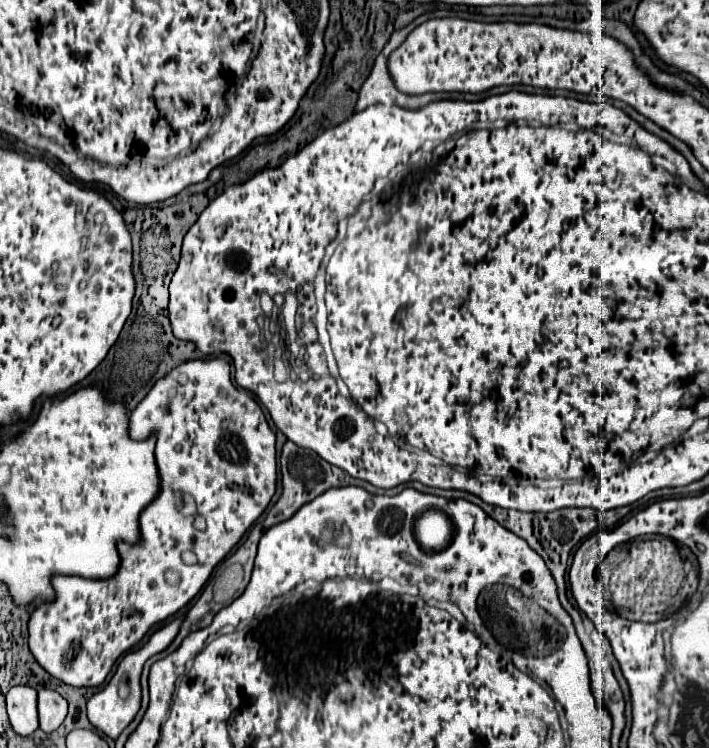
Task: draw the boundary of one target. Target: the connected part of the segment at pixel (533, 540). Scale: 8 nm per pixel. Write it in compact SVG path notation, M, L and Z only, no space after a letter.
M494 506L492 514L490 514L490 516L492 516L496 522L500 522L504 528L508 528L508 530L512 530L514 534L518 534L520 538L524 538L524 540L530 544L530 548L536 550L536 552L546 560L546 564L548 564L548 568L550 568L550 572L552 572L552 576L554 576L554 580L556 580L556 584L558 584L560 602L562 602L562 606L566 608L566 612L572 616L580 640L582 640L582 638L590 638L590 634L588 634L588 632L584 630L584 626L582 626L580 612L578 612L578 610L568 602L568 598L566 598L566 580L564 580L564 576L566 576L566 564L568 564L568 556L570 556L572 548L574 548L582 538L588 536L588 518L590 518L590 514L592 514L592 512L590 512L588 508L562 508L562 510L548 512L548 514L542 514L542 512L534 514L534 512L504 510L504 508L500 508L500 506Z

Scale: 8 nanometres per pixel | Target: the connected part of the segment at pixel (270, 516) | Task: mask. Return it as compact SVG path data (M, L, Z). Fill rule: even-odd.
M286 440L284 446L282 446L282 454L280 454L280 472L282 472L282 494L280 494L278 502L266 512L266 518L262 520L264 530L268 530L270 526L274 526L274 524L278 524L278 522L288 520L290 516L296 514L296 510L298 510L302 504L314 500L316 496L320 496L320 494L326 492L328 488L334 488L334 486L348 486L348 484L362 486L362 488L366 488L368 492L370 492L370 488L372 488L372 484L348 476L344 470L340 470L340 468L332 466L330 462L318 458L312 450L300 448L300 446L296 446L294 442L290 442L290 440Z

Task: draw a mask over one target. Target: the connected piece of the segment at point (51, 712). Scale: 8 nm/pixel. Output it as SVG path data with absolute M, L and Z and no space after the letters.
M40 690L38 692L38 714L40 714L40 728L44 732L56 730L66 718L68 702L56 690Z

